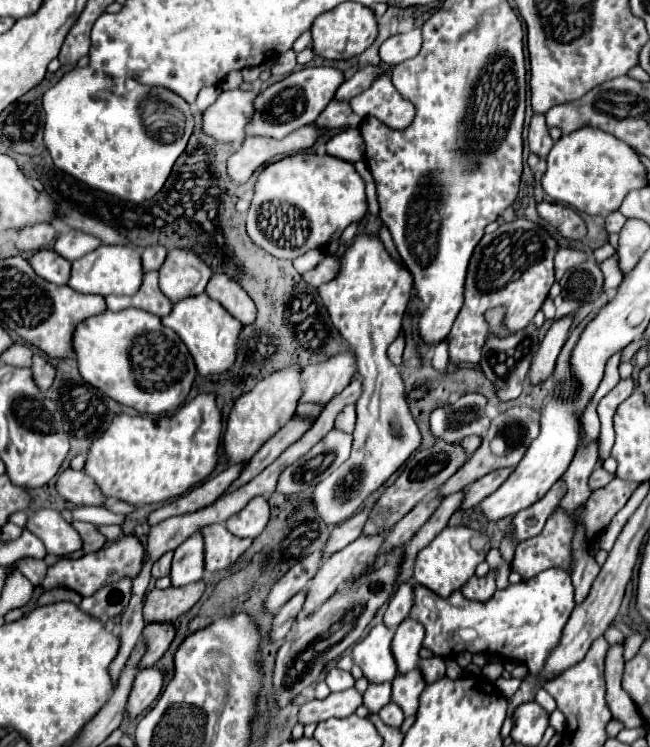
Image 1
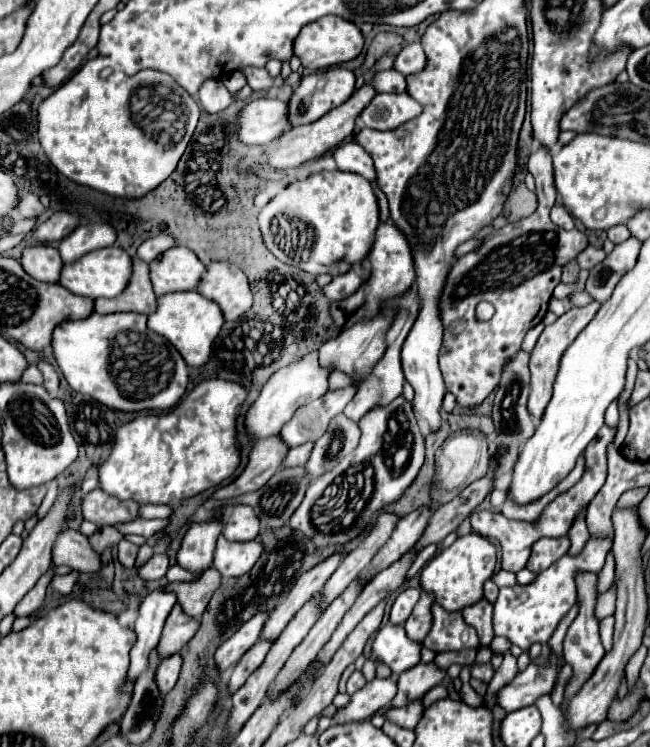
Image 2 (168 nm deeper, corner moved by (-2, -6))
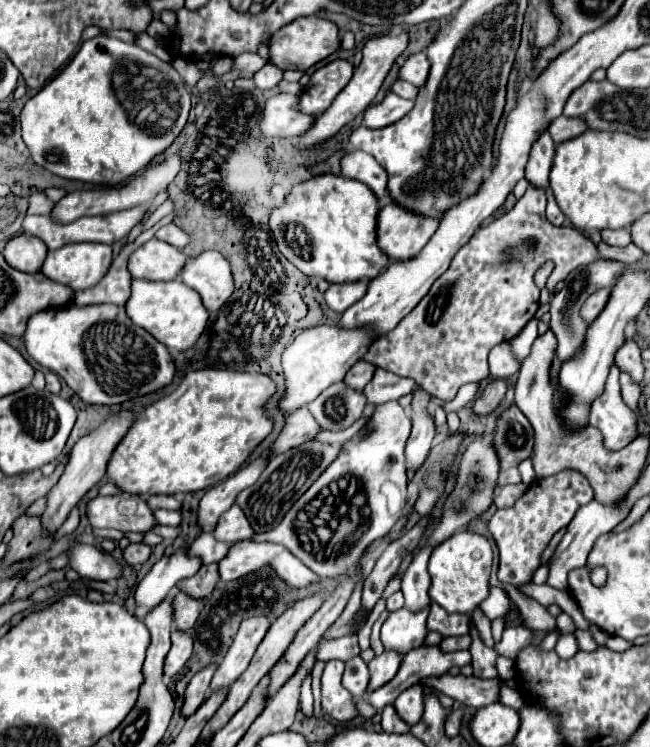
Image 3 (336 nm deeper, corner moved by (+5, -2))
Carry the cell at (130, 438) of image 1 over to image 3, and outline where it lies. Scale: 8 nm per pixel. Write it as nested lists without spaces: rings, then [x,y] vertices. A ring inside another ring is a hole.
[[[196,370],[188,372],[182,384],[168,396],[146,406],[120,440],[112,458],[108,462],[106,474],[110,482],[118,486],[120,492],[132,492],[138,496],[154,494],[178,494],[178,492],[196,492],[210,488],[226,480],[236,472],[250,452],[270,434],[272,422],[266,418],[262,404],[274,394],[274,382],[262,374],[230,372],[230,370]]]

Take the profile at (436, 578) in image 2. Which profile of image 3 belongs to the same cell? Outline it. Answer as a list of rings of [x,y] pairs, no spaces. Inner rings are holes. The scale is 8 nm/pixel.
[[[460,530],[452,534],[446,542],[432,550],[428,572],[432,576],[430,598],[446,612],[470,614],[488,596],[488,578],[492,568],[492,548],[490,542],[474,532]]]

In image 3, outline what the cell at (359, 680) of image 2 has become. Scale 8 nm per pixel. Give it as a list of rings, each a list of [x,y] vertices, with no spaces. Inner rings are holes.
[[[356,656],[352,660],[346,662],[346,670],[344,670],[344,678],[342,678],[342,686],[352,692],[354,696],[362,696],[366,686],[368,686],[368,666],[366,662]]]

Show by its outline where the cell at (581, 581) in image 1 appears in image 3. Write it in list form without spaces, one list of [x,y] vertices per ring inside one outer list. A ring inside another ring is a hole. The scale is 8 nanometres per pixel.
[[[576,630],[574,636],[576,636],[576,642],[578,642],[578,648],[580,648],[580,650],[584,650],[584,652],[592,652],[592,650],[598,648],[598,644],[592,640],[592,636],[590,636],[588,632],[580,632],[580,630]]]

